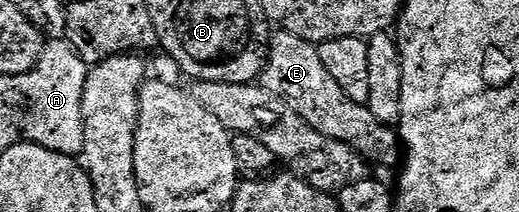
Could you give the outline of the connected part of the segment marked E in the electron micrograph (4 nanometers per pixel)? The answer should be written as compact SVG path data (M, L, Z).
M284 31L274 34L273 45L271 41L267 49L265 67L259 78L266 91L288 103L293 112L300 115L308 125L315 127L315 131L356 149L366 162L393 165L398 160L398 164L403 157L399 148L398 130L379 123L379 119L371 115L368 105L360 105L343 95L343 87L339 87L339 83L331 79L327 67L323 67L323 59L319 59L317 45Z

